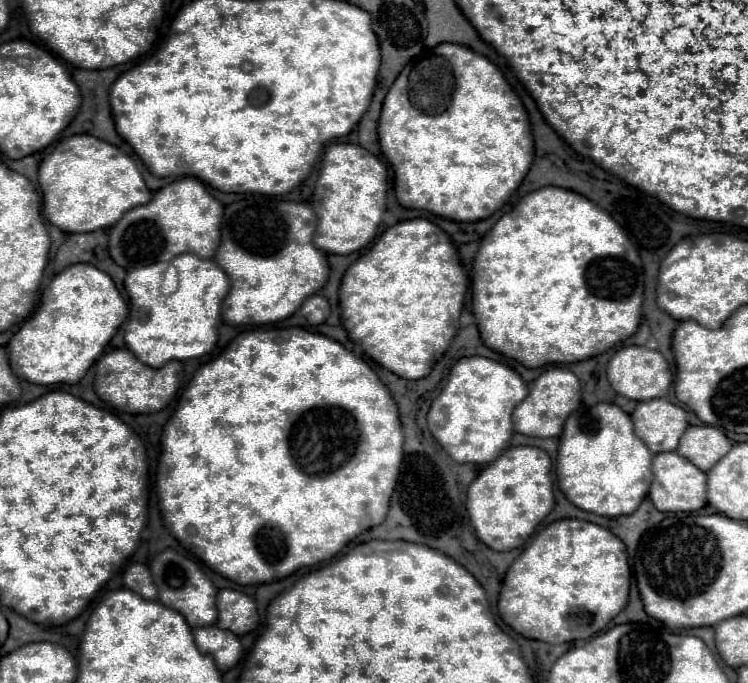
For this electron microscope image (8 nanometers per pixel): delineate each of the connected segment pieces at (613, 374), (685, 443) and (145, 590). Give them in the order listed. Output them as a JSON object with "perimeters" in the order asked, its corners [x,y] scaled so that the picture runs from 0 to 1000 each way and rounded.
{"perimeters":[[[[840,507],[840,510],[826,512],[816,524],[813,556],[816,556],[816,565],[826,577],[832,577],[842,586],[858,589],[858,586],[872,586],[872,583],[890,580],[893,568],[896,568],[896,559],[898,559],[898,545],[896,545],[896,536],[890,530],[890,524],[880,512],[866,512],[861,507]]],[[[920,624],[906,650],[906,665],[920,671],[936,688],[947,691],[973,659],[979,647],[955,624]]],[[[176,826],[166,835],[166,858],[176,867],[193,873],[195,878],[209,878],[209,858],[203,855],[203,843],[198,837],[198,829],[193,826]]]]}

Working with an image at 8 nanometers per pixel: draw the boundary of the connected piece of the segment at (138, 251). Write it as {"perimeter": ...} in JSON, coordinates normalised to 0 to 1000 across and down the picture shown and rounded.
{"perimeter":[[[241,261],[227,266],[225,272],[214,275],[206,290],[193,299],[193,302],[182,302],[176,307],[171,307],[160,325],[155,325],[150,331],[147,340],[147,375],[150,381],[163,389],[163,392],[184,392],[190,387],[203,387],[203,384],[227,384],[233,375],[246,372],[246,369],[257,369],[267,378],[283,378],[291,357],[294,357],[294,325],[297,325],[297,299],[275,278],[275,272],[265,264],[265,261]]]}

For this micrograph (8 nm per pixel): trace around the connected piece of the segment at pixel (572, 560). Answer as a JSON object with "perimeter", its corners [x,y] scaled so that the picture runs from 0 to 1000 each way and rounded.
{"perimeter":[[[767,758],[743,761],[722,776],[714,785],[711,796],[679,832],[666,876],[666,896],[687,925],[730,943],[791,934],[794,928],[807,922],[810,914],[840,881],[846,835],[841,830],[838,813],[834,794],[799,767]]]}

